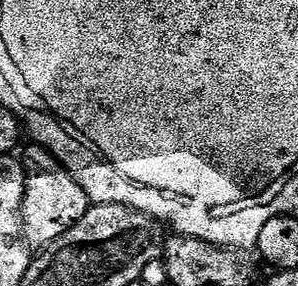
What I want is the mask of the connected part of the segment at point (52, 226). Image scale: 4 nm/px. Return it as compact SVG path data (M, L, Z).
M30 144L30 149L23 156L25 166L25 194L21 218L25 228L25 244L33 251L44 251L49 248L55 239L67 235L83 215L87 215L90 199L87 191L75 183L75 179L58 161L53 154L42 149L40 145Z

